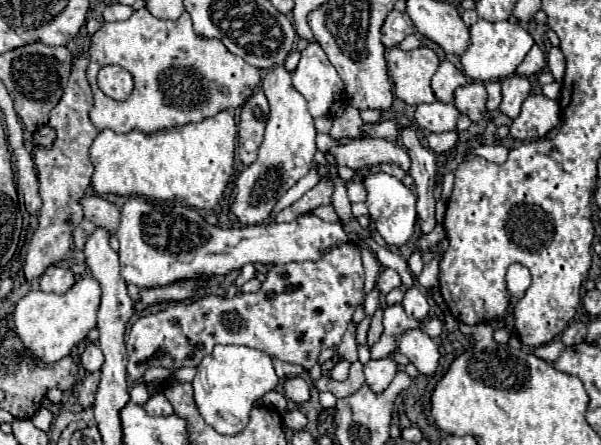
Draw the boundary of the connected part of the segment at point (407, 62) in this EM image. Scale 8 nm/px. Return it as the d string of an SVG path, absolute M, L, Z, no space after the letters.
M422 45L416 51L402 51L394 47L386 53L386 61L388 71L392 73L394 93L398 99L408 105L436 101L430 87L430 79L438 69L440 59L430 47Z

